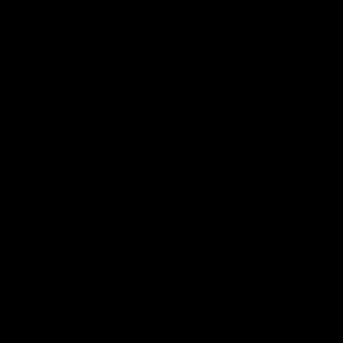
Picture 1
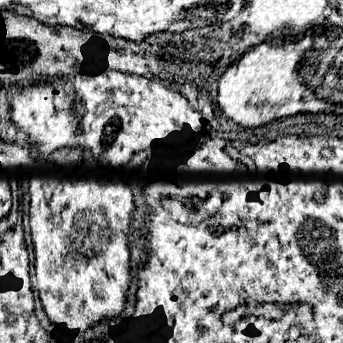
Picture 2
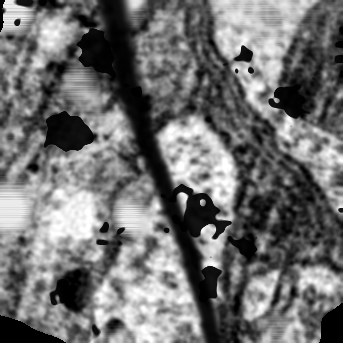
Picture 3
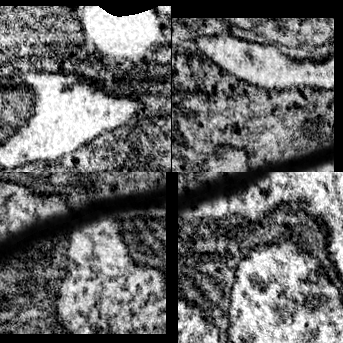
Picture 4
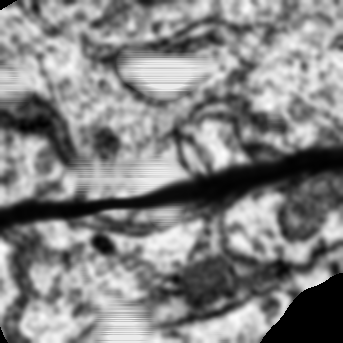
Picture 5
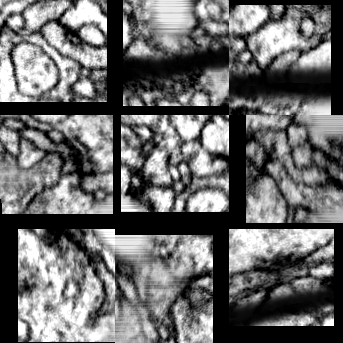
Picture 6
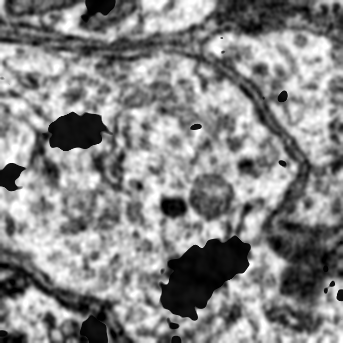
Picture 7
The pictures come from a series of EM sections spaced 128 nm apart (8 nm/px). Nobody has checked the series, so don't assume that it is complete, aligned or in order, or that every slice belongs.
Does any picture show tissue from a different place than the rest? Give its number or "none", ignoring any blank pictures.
6

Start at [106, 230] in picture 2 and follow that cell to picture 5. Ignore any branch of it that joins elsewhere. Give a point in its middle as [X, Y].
[82, 276]

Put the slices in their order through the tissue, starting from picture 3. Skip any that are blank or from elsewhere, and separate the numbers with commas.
3, 4, 2, 5, 7

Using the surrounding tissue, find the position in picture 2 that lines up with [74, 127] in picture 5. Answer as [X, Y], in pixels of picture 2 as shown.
[130, 254]

